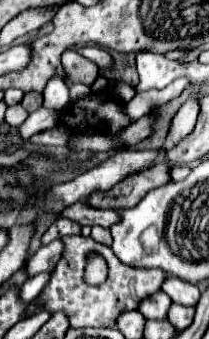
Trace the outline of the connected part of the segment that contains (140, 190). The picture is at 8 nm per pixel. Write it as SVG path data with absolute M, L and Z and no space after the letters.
M158 163L152 169L142 171L140 175L132 175L132 177L124 179L124 183L118 183L116 187L112 187L106 193L90 195L86 205L94 207L94 209L114 209L114 211L132 209L148 191L152 191L168 181L170 181L168 165Z

